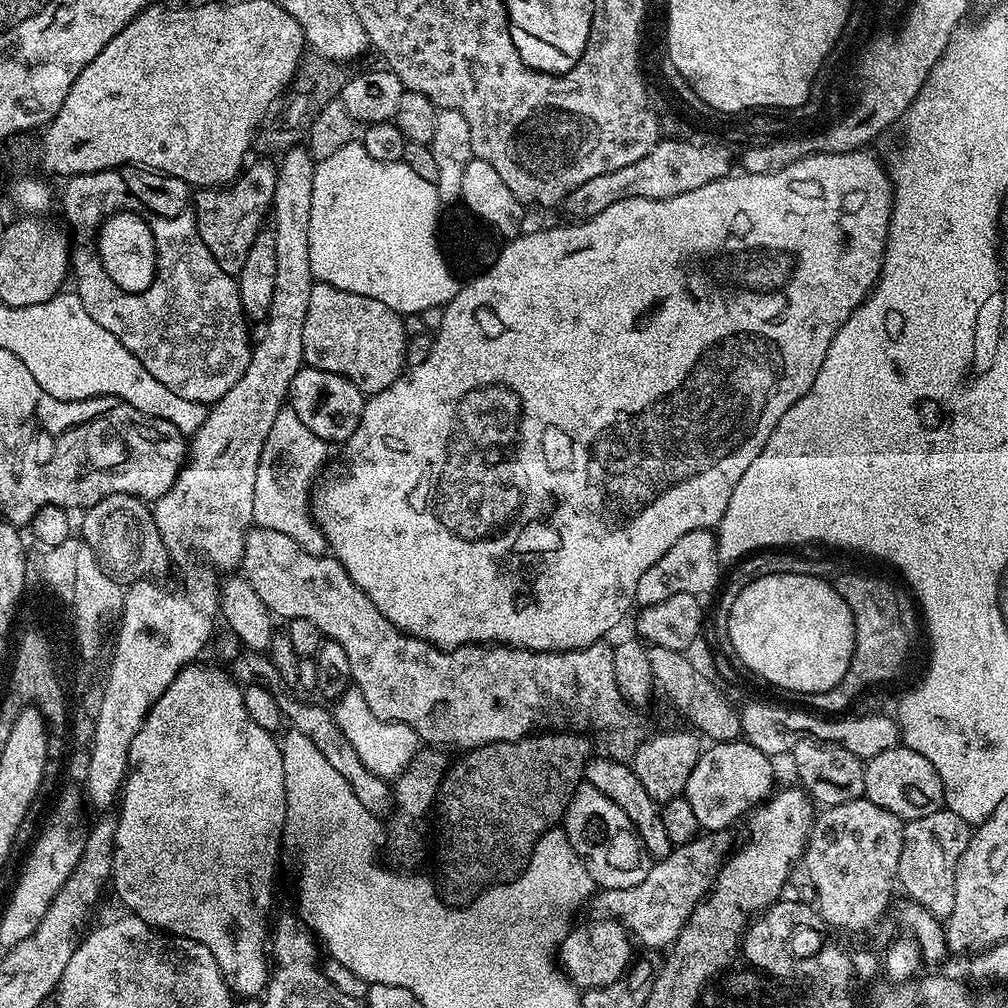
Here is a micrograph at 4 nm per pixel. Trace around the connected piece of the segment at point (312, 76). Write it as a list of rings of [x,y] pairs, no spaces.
[[[311,50],[305,51],[300,57],[300,65],[296,71],[296,76],[290,85],[290,95],[287,97],[288,105],[284,108],[284,124],[288,128],[276,128],[273,132],[257,131],[254,141],[254,148],[261,157],[279,158],[291,148],[297,147],[307,137],[310,126],[318,114],[322,114],[322,109],[330,106],[330,102],[339,100],[342,86],[346,86],[350,75],[347,63],[322,58],[322,54]]]

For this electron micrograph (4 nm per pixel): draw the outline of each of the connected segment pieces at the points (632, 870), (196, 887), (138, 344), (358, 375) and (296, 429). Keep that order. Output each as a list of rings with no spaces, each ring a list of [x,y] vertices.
[[[586,782],[581,783],[573,794],[564,811],[562,827],[574,850],[584,859],[586,870],[592,875],[593,885],[601,889],[638,886],[638,882],[646,878],[653,866],[630,818],[626,818],[626,814],[622,814],[622,810],[618,810],[618,806],[614,806],[606,794],[594,790],[594,786]]]
[[[193,662],[188,667],[183,668],[174,678],[174,682],[170,682],[170,686],[166,689],[158,699],[154,702],[151,710],[146,714],[146,718],[142,722],[142,726],[138,730],[138,734],[134,734],[134,742],[130,742],[130,754],[128,755],[128,774],[124,777],[122,785],[122,795],[118,800],[118,808],[120,804],[120,812],[116,816],[116,845],[114,846],[114,866],[110,877],[111,887],[116,887],[116,892],[120,895],[120,900],[125,904],[127,911],[131,915],[137,916],[140,920],[144,920],[151,928],[163,930],[174,936],[185,936],[194,942],[202,942],[206,946],[206,950],[210,950],[215,954],[218,966],[222,970],[225,982],[232,989],[233,993],[240,998],[256,998],[261,995],[268,987],[270,979],[270,956],[266,951],[266,945],[270,940],[270,920],[268,924],[268,915],[272,912],[272,879],[276,876],[276,859],[280,856],[280,848],[282,849],[282,841],[284,839],[284,819],[286,818],[286,782],[284,781],[284,771],[282,770],[282,754],[280,753],[280,745],[277,737],[273,733],[262,730],[262,726],[258,726],[258,722],[254,722],[252,717],[248,715],[246,710],[246,702],[244,701],[244,688],[236,685],[226,673],[220,668],[211,668],[208,664],[200,664],[201,662]]]
[[[184,211],[176,217],[153,215],[150,223],[156,243],[156,277],[146,291],[127,292],[119,288],[110,274],[106,274],[100,253],[91,243],[80,244],[77,248],[75,245],[71,249],[70,272],[74,280],[76,276],[74,291],[86,314],[90,314],[102,330],[110,330],[110,334],[130,350],[139,367],[162,382],[162,386],[170,386],[178,398],[190,398],[190,402],[211,406],[230,390],[230,386],[234,386],[234,382],[238,382],[238,378],[242,378],[252,357],[254,344],[251,339],[248,341],[250,321],[244,314],[238,280],[214,262],[210,250],[206,250],[206,242],[202,242],[198,234],[196,217],[191,211]]]
[[[313,283],[306,326],[302,330],[304,362],[309,368],[345,376],[361,392],[386,390],[405,371],[404,355],[409,336],[404,332],[404,316],[390,310],[378,298],[338,290],[332,284]]]
[[[286,404],[280,408],[266,436],[254,480],[253,523],[260,528],[289,534],[307,553],[315,556],[323,555],[328,548],[324,532],[317,527],[310,507],[314,483],[327,461],[326,450],[328,444],[308,429]]]

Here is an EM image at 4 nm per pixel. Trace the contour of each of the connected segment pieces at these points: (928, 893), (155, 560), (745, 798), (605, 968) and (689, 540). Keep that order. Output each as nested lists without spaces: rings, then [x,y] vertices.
[[[947,810],[905,823],[898,884],[912,895],[909,897],[915,903],[929,908],[935,916],[946,918],[954,910],[956,867],[962,850],[966,850],[969,835],[970,825]]]
[[[126,494],[106,495],[98,502],[83,511],[78,532],[83,543],[92,548],[95,558],[106,576],[123,586],[144,579],[160,578],[168,568],[171,569],[171,556],[166,550],[162,536],[158,533],[157,523],[154,522],[151,507],[140,498]]]
[[[743,738],[709,743],[701,751],[694,770],[690,770],[690,782],[686,782],[683,795],[698,817],[701,829],[705,833],[723,832],[731,829],[739,816],[747,817],[752,809],[759,808],[777,787],[772,764],[773,757],[762,754],[762,750]]]
[[[596,918],[593,924],[584,924],[580,929],[569,931],[568,935],[560,943],[558,949],[558,963],[565,976],[576,985],[577,989],[587,990],[590,988],[601,988],[610,986],[610,982],[618,982],[633,963],[632,956],[633,941],[630,939],[630,933],[627,928],[618,920],[607,918]]]
[[[699,528],[690,534],[682,534],[646,574],[642,574],[638,582],[635,603],[640,606],[664,602],[666,598],[674,598],[674,594],[690,594],[703,597],[703,592],[715,593],[722,584],[722,565],[716,553],[716,537],[709,529]]]

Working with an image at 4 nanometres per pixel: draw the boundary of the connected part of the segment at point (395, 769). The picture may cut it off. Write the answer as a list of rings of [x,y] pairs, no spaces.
[[[349,686],[334,704],[334,715],[338,726],[342,726],[342,734],[350,738],[350,746],[354,746],[358,758],[362,758],[362,766],[366,770],[374,770],[374,774],[385,778],[395,778],[408,769],[408,763],[421,751],[422,741],[410,726],[399,724],[393,720],[383,720],[366,706],[366,698],[355,686]]]

